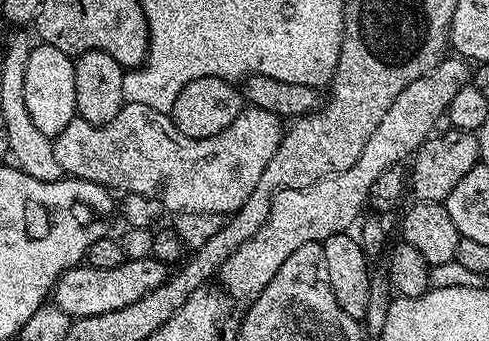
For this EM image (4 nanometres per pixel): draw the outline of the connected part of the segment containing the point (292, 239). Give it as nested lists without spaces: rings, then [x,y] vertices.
[[[455,55],[440,60],[430,74],[422,74],[418,82],[410,82],[398,98],[394,98],[394,106],[386,110],[382,122],[378,122],[378,130],[370,134],[362,154],[358,154],[358,162],[350,166],[350,170],[340,172],[336,176],[327,176],[314,186],[298,190],[282,190],[274,198],[270,206],[270,218],[266,218],[266,226],[254,234],[226,262],[218,273],[219,287],[233,301],[241,300],[244,306],[252,303],[270,286],[270,278],[278,274],[282,262],[294,250],[302,250],[307,244],[319,244],[339,232],[348,232],[351,224],[361,219],[360,211],[369,203],[374,182],[378,182],[378,174],[387,168],[403,165],[420,148],[420,145],[433,135],[436,119],[447,113],[450,102],[454,102],[454,94],[462,90],[470,82],[469,61]]]

